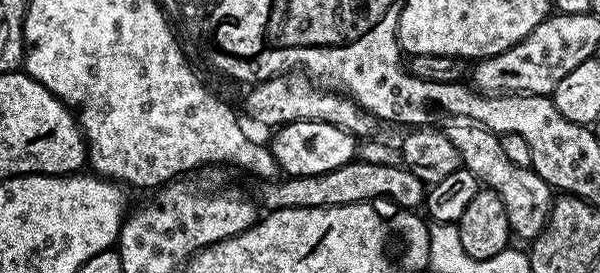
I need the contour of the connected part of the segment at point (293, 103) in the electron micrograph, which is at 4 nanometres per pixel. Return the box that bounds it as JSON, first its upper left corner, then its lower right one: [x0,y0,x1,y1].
[245,73,374,137]

